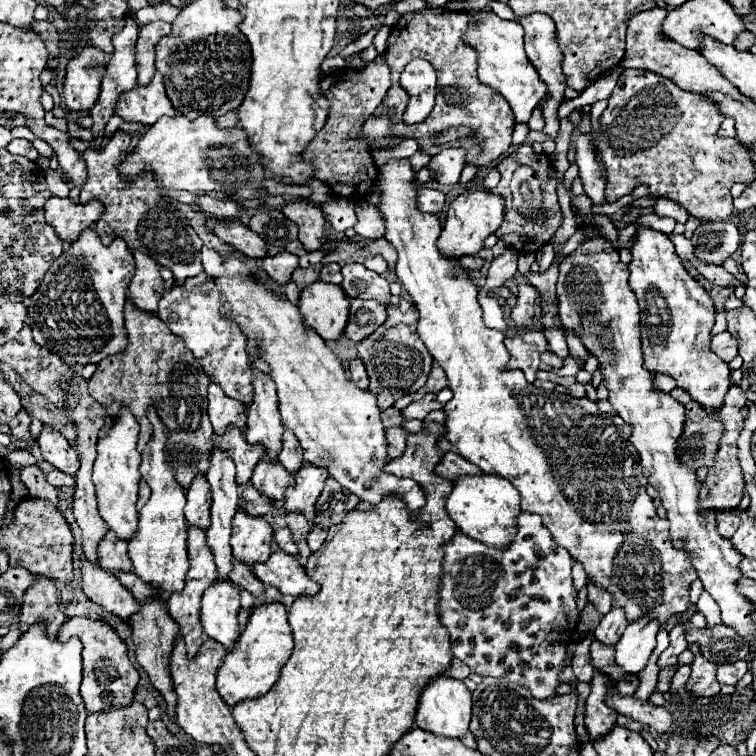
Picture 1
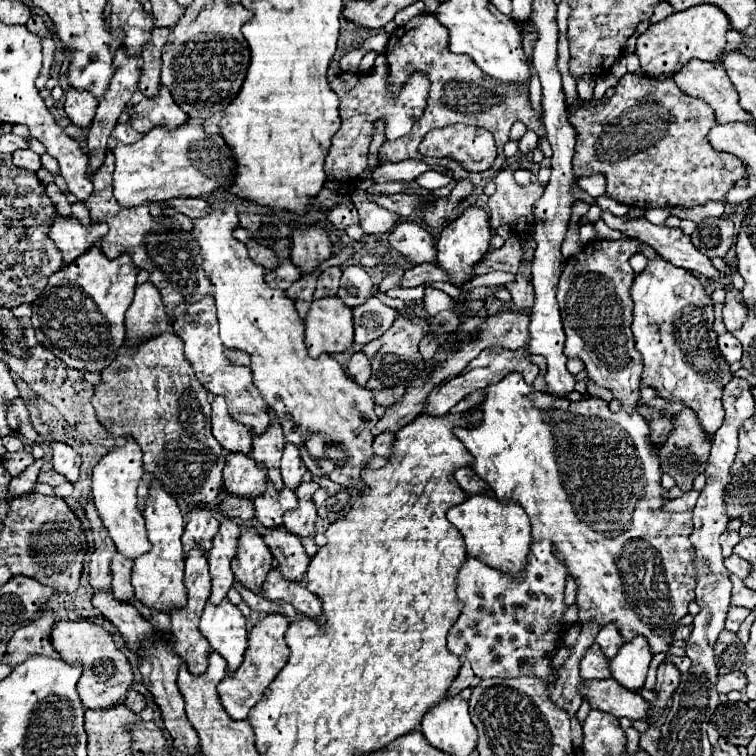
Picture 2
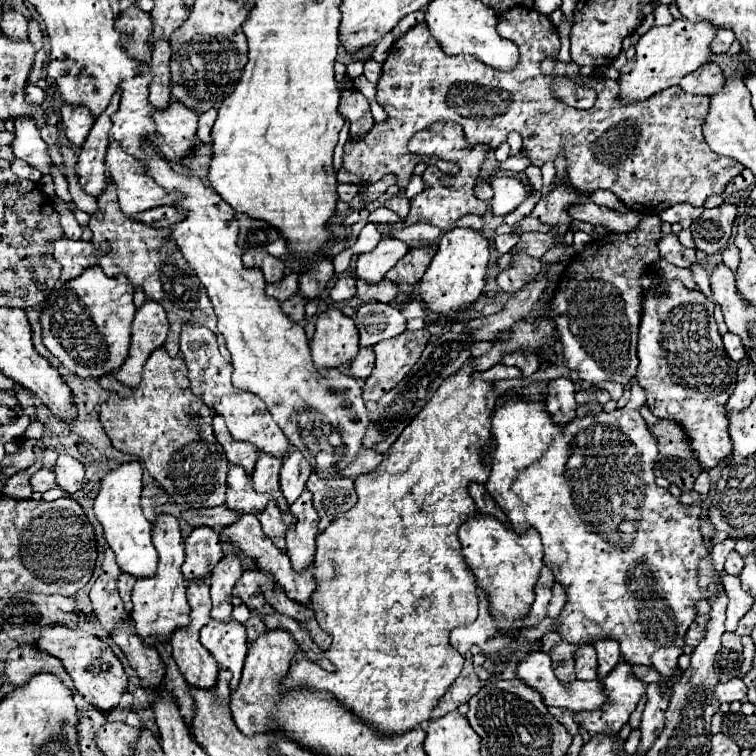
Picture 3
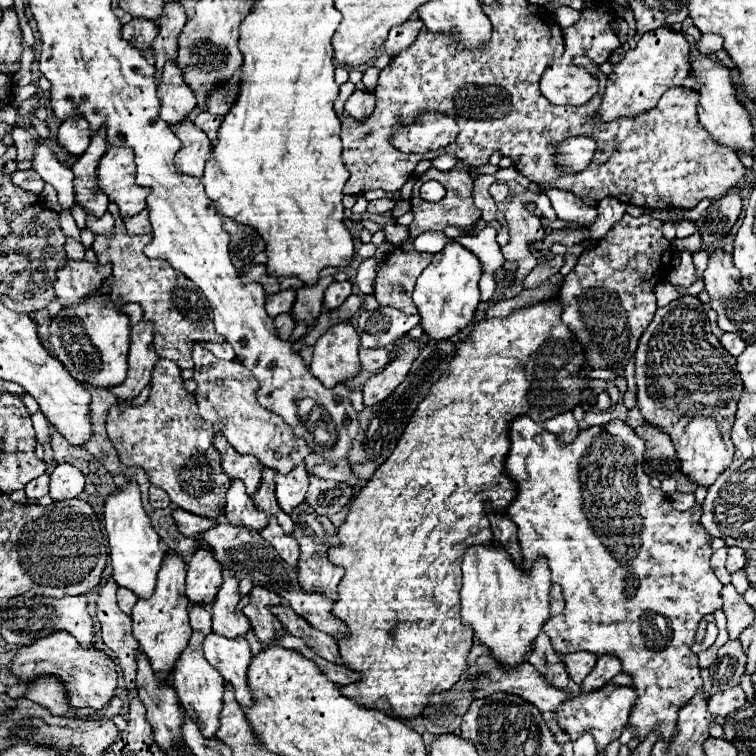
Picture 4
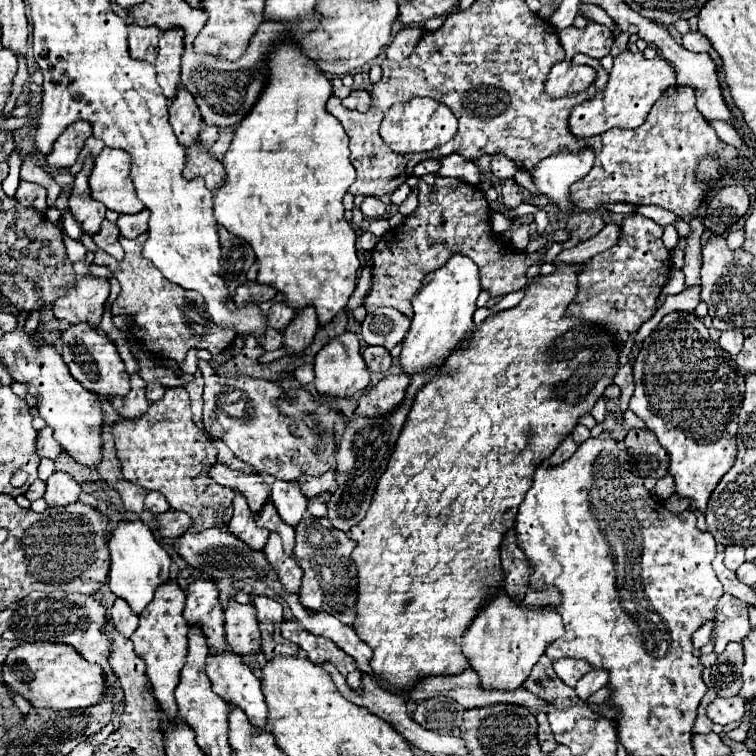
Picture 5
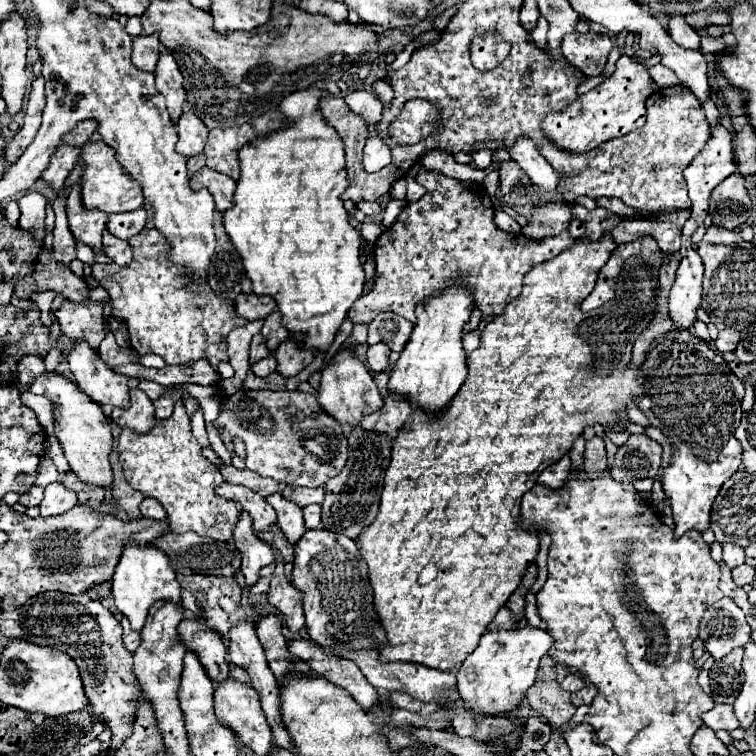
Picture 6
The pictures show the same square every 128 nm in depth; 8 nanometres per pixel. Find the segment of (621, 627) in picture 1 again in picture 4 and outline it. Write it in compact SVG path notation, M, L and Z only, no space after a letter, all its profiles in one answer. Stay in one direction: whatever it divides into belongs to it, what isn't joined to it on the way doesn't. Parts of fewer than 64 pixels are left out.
M602 656L602 658L598 658L594 670L584 678L584 682L582 682L580 688L586 694L588 692L594 692L594 690L600 690L618 672L620 672L620 660L614 660L612 656Z

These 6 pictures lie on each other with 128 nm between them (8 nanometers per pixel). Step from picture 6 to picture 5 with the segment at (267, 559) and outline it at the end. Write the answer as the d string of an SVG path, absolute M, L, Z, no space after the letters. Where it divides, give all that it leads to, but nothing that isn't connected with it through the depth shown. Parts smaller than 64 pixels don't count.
M236 494L236 498L234 498L234 516L232 516L228 528L230 528L228 530L230 534L240 538L252 550L262 550L266 546L266 540L270 534L270 532L264 532L264 528L256 526L254 516L248 508L248 502L240 494Z

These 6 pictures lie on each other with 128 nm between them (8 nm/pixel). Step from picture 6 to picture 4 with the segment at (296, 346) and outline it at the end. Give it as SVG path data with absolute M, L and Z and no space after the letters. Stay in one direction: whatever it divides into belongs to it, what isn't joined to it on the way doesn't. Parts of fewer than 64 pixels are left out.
M322 278L316 286L310 286L310 288L304 286L298 290L298 298L296 298L294 308L292 308L292 318L296 322L304 322L306 326L312 326L316 322L316 318L322 312L324 290L330 286L332 280L334 278Z

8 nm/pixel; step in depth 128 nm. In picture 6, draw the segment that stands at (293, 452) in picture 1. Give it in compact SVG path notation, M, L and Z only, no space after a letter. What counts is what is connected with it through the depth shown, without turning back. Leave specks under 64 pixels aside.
M272 494L266 500L276 510L278 526L280 526L282 534L286 536L286 540L290 544L296 544L304 536L304 532L306 532L304 520L302 520L302 508L296 506L294 502L282 498L282 494Z

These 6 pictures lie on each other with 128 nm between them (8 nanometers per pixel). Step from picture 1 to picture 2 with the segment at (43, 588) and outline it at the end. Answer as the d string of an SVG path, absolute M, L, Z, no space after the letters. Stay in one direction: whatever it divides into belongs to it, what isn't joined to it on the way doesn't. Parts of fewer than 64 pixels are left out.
M44 608L44 612L40 612L40 620L34 620L18 628L6 646L8 664L14 668L32 654L58 658L58 652L52 648L52 642L50 642L52 626L54 626L54 612Z

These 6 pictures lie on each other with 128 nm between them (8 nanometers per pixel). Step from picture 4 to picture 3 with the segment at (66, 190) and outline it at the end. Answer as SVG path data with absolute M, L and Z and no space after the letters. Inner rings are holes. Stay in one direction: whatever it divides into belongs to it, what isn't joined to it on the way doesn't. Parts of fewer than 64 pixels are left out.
M28 84L26 86L26 100L30 100L30 104L44 104L46 94L44 94L42 88L38 88L34 84ZM20 116L16 122L16 140L10 144L16 158L28 162L42 174L52 174L54 162L48 156L48 144L40 138L36 120L32 116Z

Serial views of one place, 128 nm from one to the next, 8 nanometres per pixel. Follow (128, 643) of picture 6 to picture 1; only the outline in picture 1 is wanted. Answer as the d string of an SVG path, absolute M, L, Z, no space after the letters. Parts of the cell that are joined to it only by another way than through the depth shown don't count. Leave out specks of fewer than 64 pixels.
M112 532L100 542L100 566L112 574L118 572L132 572L132 560L128 558L128 544L116 540Z

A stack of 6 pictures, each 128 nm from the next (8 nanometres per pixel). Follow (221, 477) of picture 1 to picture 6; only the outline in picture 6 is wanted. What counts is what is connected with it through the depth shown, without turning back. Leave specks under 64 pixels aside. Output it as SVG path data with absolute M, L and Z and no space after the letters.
M244 622L240 624L240 628L232 628L230 632L230 642L228 642L228 650L230 650L230 660L244 668L250 676L250 684L252 688L258 692L260 696L260 702L262 702L262 712L266 716L266 722L272 730L272 744L274 748L286 748L286 750L292 750L294 752L294 744L292 744L292 738L282 722L282 712L280 712L280 688L276 686L276 678L272 676L272 670L268 668L268 662L266 662L266 656L264 656L264 648L256 636L256 630L252 626L252 622Z

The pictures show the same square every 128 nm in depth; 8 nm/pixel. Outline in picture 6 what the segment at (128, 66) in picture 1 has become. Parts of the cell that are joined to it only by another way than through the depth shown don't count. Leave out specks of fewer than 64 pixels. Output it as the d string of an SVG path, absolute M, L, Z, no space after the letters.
M80 184L70 188L70 196L66 198L68 222L74 238L94 252L102 252L102 232L106 228L106 214L100 210L86 210L80 204Z

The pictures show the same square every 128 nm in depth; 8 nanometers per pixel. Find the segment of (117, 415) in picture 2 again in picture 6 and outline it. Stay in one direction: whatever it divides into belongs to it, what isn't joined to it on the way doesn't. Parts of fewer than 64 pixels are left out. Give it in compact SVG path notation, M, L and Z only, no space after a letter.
M182 404L174 406L170 418L158 420L148 436L136 436L136 432L122 430L120 462L132 488L148 498L156 498L164 506L170 532L196 532L198 536L220 542L232 540L232 530L238 522L240 510L236 504L230 504L230 500L216 496L214 490L224 478L214 464L204 460L202 446L190 432L190 418Z

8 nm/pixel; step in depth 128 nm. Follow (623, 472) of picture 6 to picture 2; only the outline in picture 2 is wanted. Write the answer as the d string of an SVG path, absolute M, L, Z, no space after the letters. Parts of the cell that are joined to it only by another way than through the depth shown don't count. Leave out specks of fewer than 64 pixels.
M684 408L682 412L678 412L674 416L674 422L672 422L672 432L668 434L668 438L662 442L660 450L658 450L658 456L660 456L660 468L662 472L670 474L676 484L688 492L692 490L692 480L702 474L706 470L706 460L708 460L708 452L710 452L710 440L708 436L702 432L702 428L698 426L698 420L696 420L696 414L690 410L690 408Z

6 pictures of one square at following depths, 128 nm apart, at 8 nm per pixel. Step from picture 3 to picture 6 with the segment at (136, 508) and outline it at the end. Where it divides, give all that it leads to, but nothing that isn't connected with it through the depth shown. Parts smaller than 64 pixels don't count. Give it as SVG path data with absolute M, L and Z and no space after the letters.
M128 544L124 548L122 558L120 558L116 572L114 572L112 594L114 594L114 602L116 602L118 612L130 620L132 630L136 630L136 632L142 630L146 616L148 616L148 608L156 600L170 600L170 602L182 606L182 590L180 590L174 570L170 568L168 556L160 550L156 550L154 546Z

